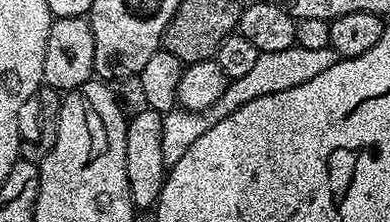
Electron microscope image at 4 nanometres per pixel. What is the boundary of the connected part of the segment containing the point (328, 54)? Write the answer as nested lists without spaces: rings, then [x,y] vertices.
[[[296,44],[292,48],[284,48],[284,52],[264,52],[259,54],[256,65],[246,75],[229,79],[224,88],[224,96],[220,96],[220,100],[216,100],[206,109],[175,108],[165,111],[162,115],[164,141],[160,143],[160,148],[164,148],[167,167],[174,166],[176,160],[180,160],[180,156],[184,156],[184,152],[188,152],[188,148],[192,148],[192,144],[196,144],[196,140],[200,140],[200,136],[204,136],[204,132],[212,128],[212,124],[224,120],[224,116],[236,112],[236,108],[248,104],[248,100],[256,100],[260,96],[272,96],[272,92],[285,92],[288,88],[296,88],[307,80],[320,76],[320,72],[326,71],[327,68],[332,68],[335,60],[336,55],[329,46],[309,49]]]

